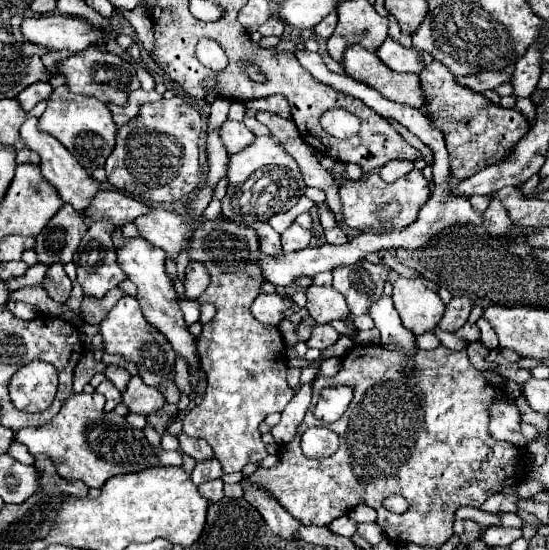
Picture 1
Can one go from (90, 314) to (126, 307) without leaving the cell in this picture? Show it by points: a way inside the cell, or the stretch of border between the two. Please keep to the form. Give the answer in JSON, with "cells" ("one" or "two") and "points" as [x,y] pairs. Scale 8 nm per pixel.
{"cells":"two","points":[[99,324],[105,319],[109,310],[126,295]]}

